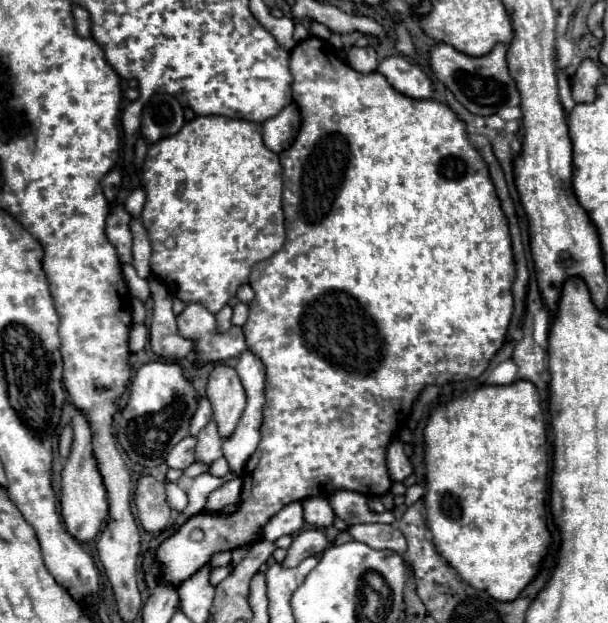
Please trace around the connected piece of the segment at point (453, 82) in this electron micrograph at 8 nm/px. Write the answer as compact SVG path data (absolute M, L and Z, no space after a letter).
M441 43L429 51L429 61L437 79L455 95L461 105L465 105L475 115L493 115L501 107L517 107L521 103L521 95L513 77L509 75L505 55L507 45L503 43L497 43L485 57L469 57L451 45Z

